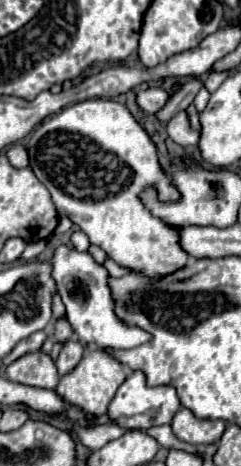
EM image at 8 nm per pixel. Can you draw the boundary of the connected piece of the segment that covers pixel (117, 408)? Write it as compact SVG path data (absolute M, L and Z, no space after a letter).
M138 370L138 372L132 372L130 376L126 376L126 380L120 384L118 392L114 394L114 400L110 402L108 418L126 430L132 430L132 428L146 430L152 426L170 424L178 408L180 408L180 400L178 400L178 394L174 392L174 388L170 388L170 386L148 386L146 374L142 370Z

